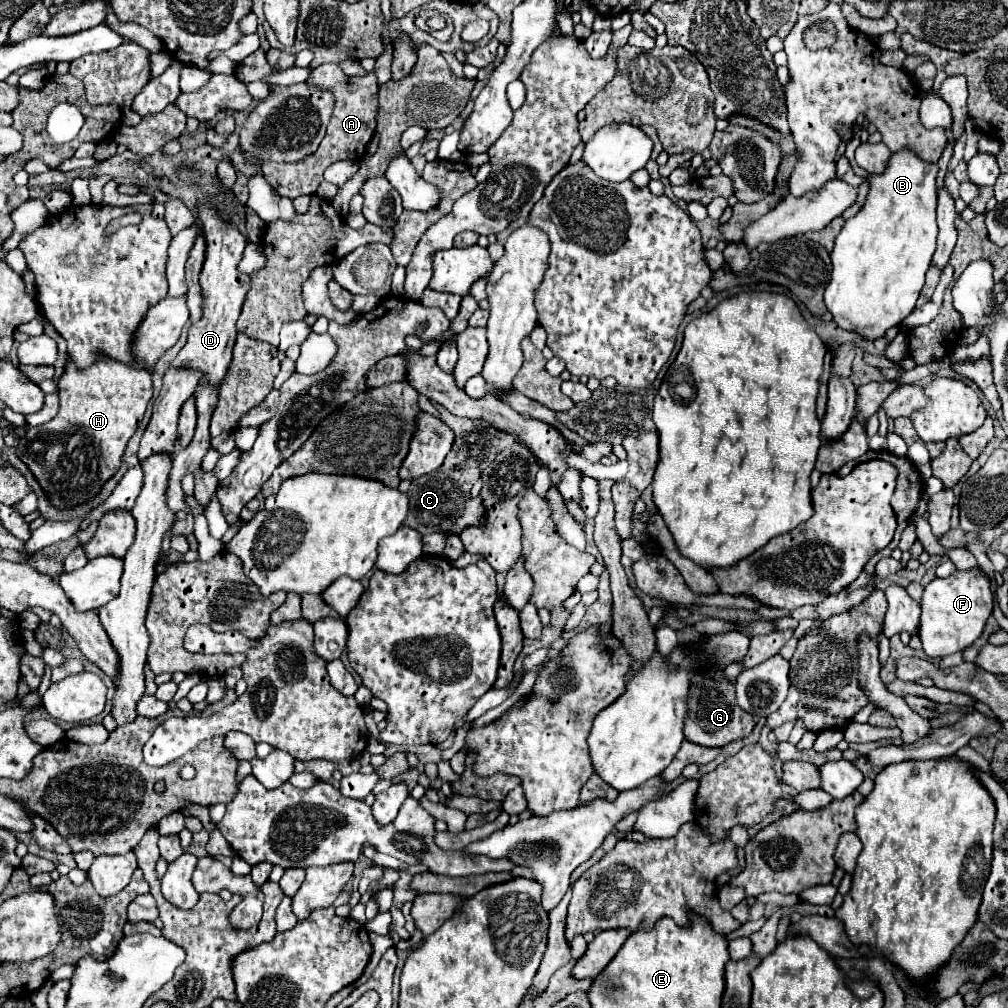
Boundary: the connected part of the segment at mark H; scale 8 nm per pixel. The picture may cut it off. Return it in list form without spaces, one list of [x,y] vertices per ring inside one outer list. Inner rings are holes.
[[[99,359],[95,365],[79,371],[73,363],[67,365],[63,377],[59,379],[59,413],[45,425],[33,427],[19,441],[15,455],[29,467],[33,477],[39,481],[41,489],[49,497],[49,503],[63,511],[69,507],[77,507],[93,499],[103,485],[117,473],[121,467],[121,455],[133,433],[137,431],[145,407],[153,395],[151,373],[143,369],[129,367],[125,363],[113,359]]]

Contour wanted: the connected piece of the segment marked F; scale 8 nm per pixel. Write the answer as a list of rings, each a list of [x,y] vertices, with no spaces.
[[[979,569],[955,571],[945,579],[931,581],[925,587],[921,599],[921,621],[917,631],[927,657],[935,659],[967,649],[983,633],[991,609],[993,609],[991,581]]]

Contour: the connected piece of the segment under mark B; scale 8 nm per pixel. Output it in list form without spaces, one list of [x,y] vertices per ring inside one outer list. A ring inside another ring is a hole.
[[[901,149],[891,157],[885,173],[869,177],[871,189],[863,209],[855,217],[845,221],[841,233],[837,235],[835,247],[829,253],[833,269],[831,269],[831,281],[825,287],[823,301],[827,311],[833,315],[837,327],[851,331],[865,341],[875,341],[885,337],[889,327],[899,325],[915,309],[937,241],[937,223],[935,223],[937,171],[939,171],[937,163],[925,163],[913,151]]]

